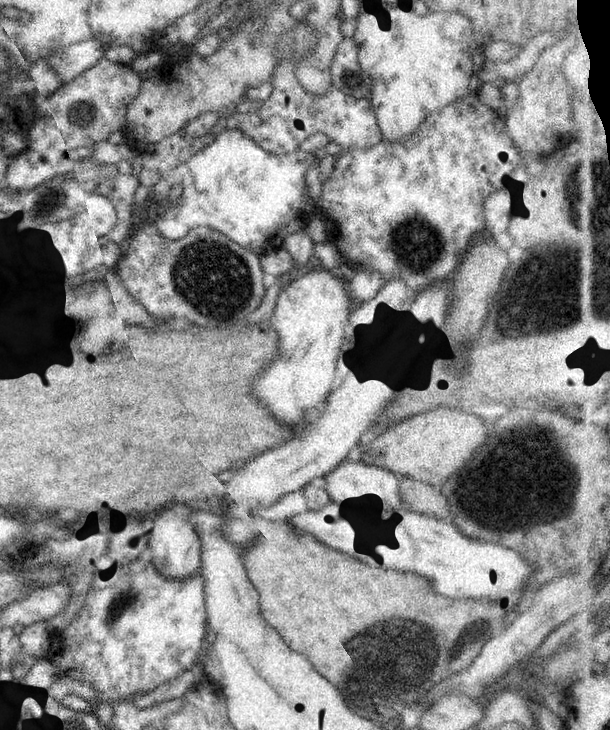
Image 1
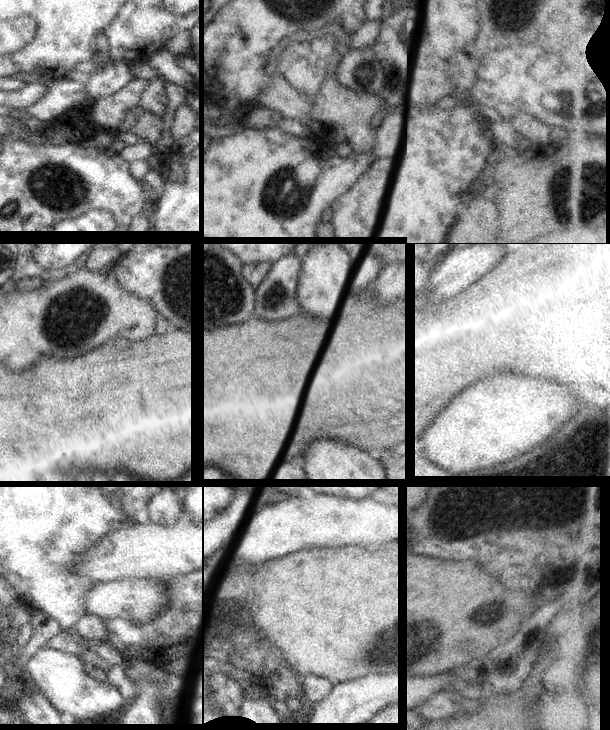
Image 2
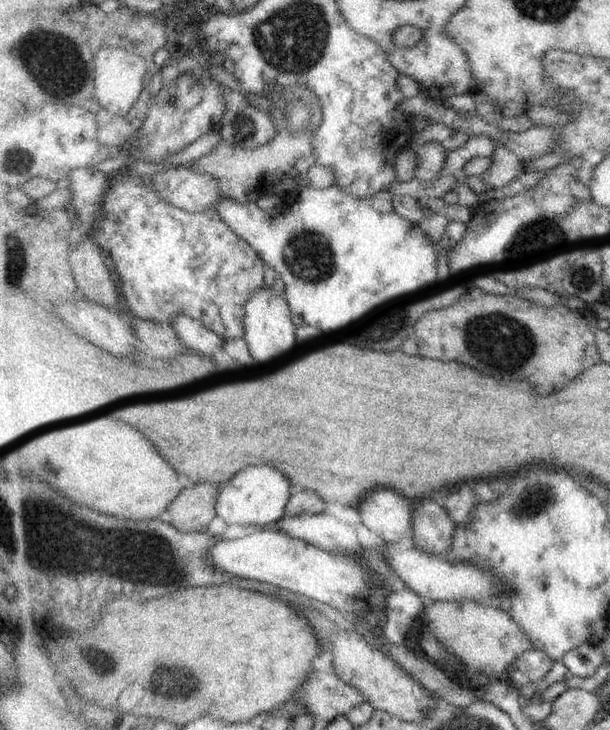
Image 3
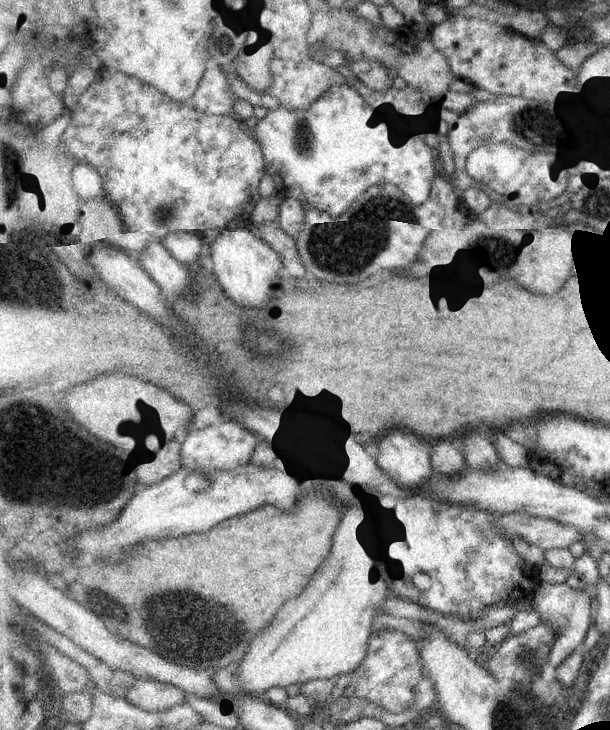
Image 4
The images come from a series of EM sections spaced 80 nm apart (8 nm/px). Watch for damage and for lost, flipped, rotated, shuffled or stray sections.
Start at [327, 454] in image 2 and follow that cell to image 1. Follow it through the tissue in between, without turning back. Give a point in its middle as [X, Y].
[349, 484]

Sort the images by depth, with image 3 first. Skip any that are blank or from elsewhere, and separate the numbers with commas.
3, 2, 4, 1

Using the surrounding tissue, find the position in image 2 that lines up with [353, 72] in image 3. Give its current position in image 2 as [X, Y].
[238, 31]

